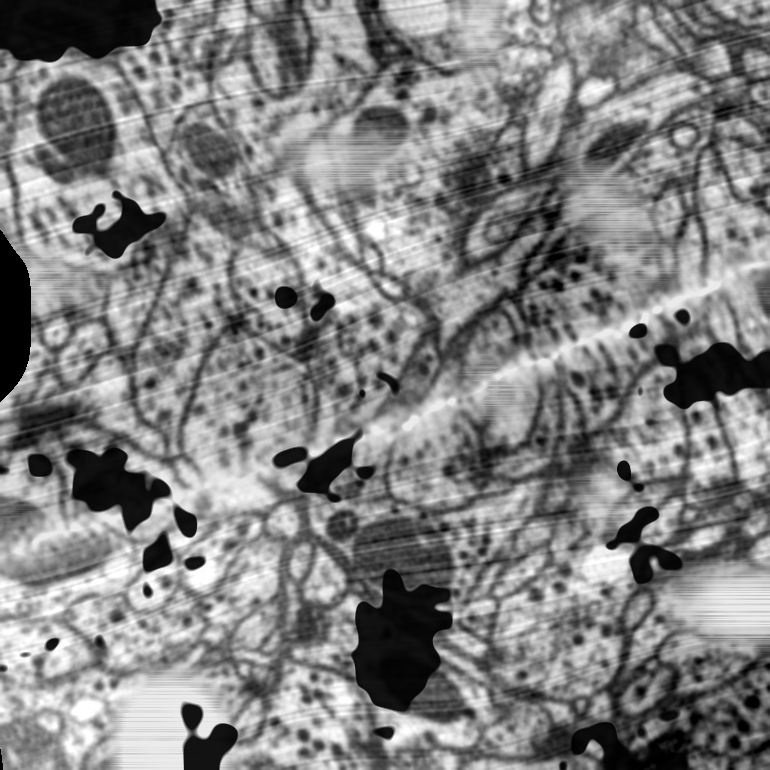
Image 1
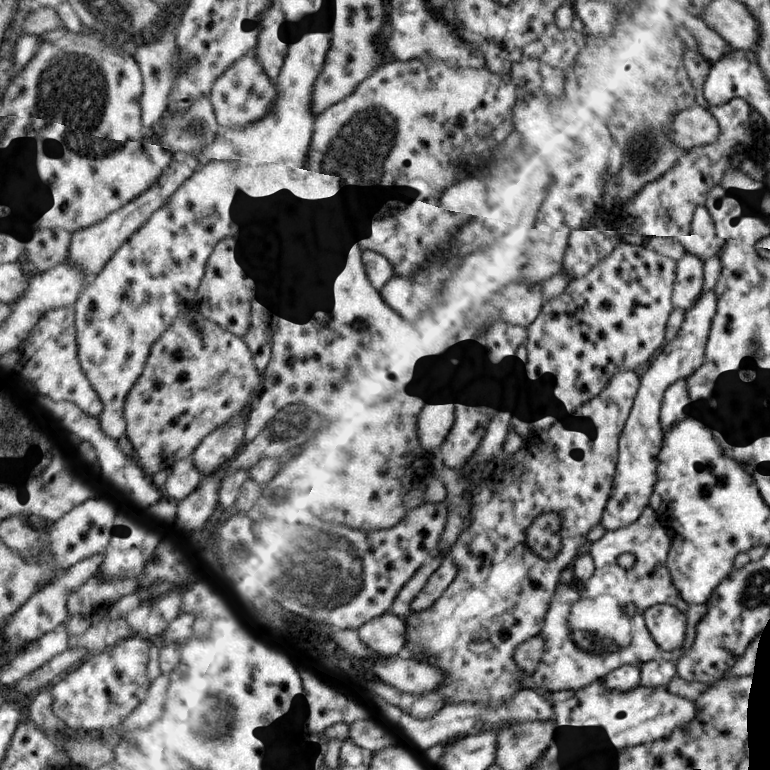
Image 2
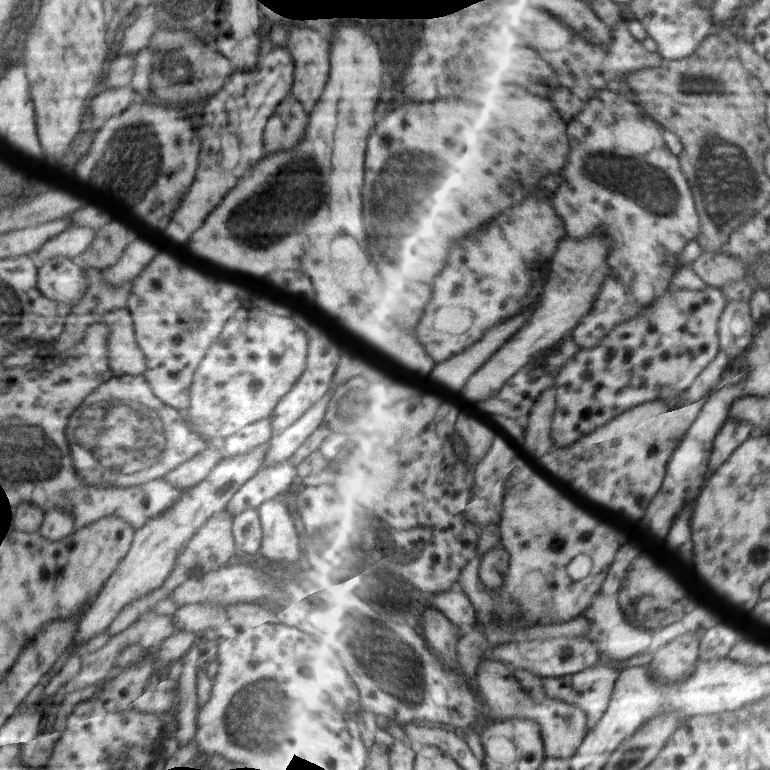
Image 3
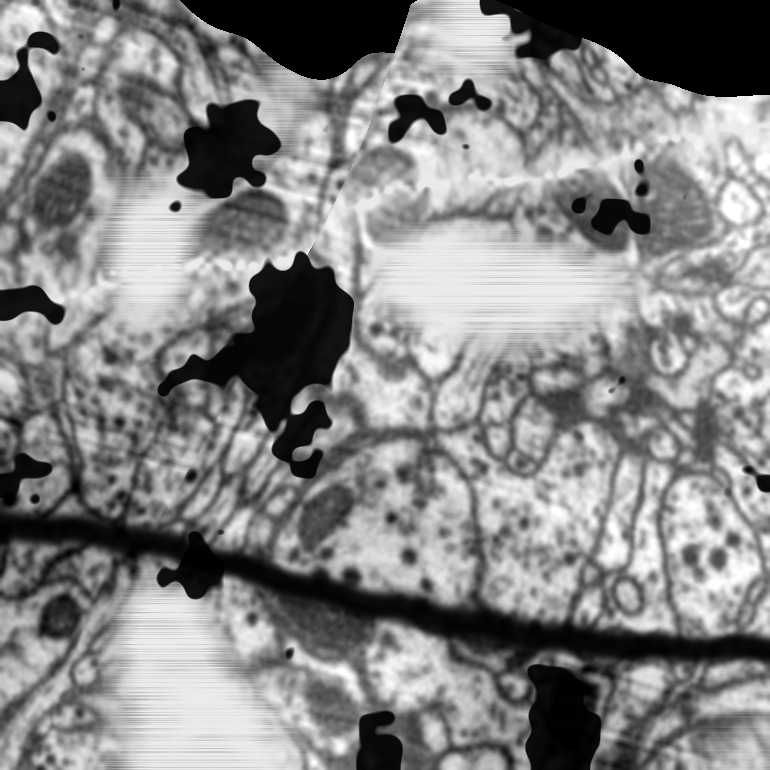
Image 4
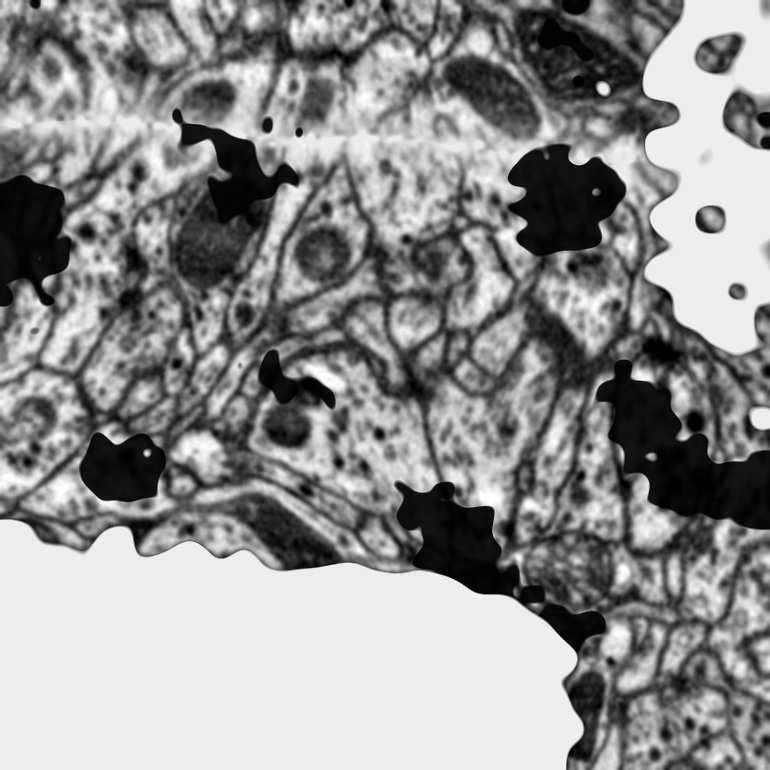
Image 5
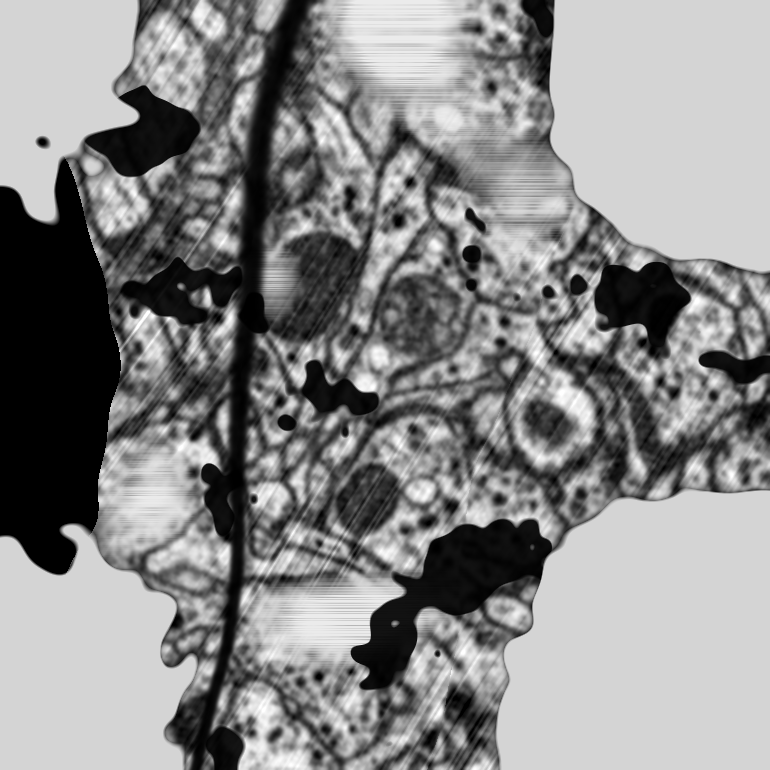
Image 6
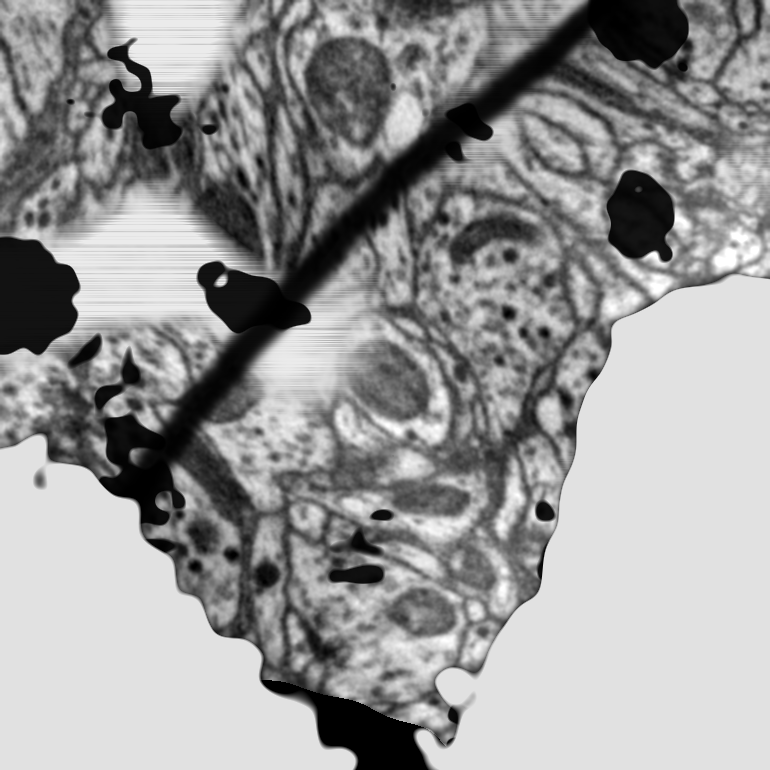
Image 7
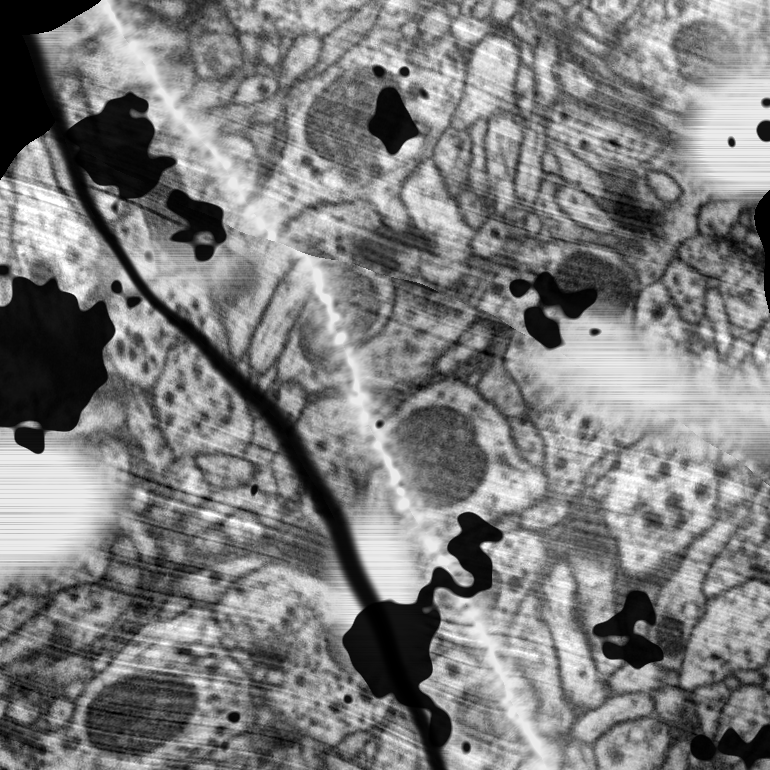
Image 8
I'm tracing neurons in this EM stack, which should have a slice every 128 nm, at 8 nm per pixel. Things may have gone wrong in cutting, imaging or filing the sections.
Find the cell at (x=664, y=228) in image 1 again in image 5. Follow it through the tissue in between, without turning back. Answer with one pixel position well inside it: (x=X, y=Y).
(x=628, y=241)

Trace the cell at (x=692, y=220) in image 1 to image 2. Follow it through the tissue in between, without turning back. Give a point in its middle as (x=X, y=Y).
(x=642, y=440)

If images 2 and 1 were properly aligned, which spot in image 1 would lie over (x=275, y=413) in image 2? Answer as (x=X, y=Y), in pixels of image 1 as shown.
(x=324, y=415)

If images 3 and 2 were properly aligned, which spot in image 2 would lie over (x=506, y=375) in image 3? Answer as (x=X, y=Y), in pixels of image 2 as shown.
(x=484, y=336)

